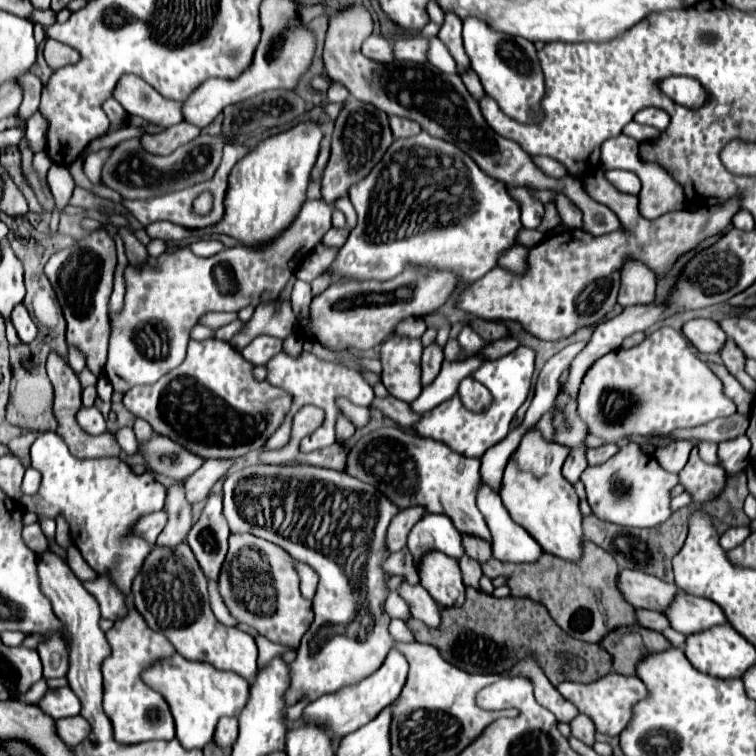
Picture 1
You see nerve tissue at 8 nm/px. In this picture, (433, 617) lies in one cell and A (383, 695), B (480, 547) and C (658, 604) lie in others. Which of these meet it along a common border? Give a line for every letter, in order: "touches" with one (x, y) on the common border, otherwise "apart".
A: apart
B: apart
C: apart

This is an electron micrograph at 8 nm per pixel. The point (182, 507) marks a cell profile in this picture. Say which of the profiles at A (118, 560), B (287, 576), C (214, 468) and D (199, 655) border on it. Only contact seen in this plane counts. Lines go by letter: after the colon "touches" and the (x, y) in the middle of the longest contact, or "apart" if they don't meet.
A: touches (165, 498)
B: apart
C: touches (185, 496)
D: touches (168, 547)

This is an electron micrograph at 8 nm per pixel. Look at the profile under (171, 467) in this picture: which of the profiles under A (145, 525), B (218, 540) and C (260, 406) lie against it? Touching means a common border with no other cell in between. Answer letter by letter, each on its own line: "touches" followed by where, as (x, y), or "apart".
A: apart
B: apart
C: touches (181, 445)

